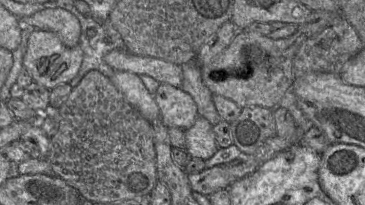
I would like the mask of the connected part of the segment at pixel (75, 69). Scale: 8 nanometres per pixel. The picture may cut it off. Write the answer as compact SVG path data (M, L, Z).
M36 29L28 37L23 67L32 76L33 82L52 90L59 85L70 83L78 74L82 61L83 51L80 45L67 47L57 34Z

